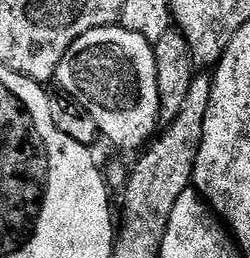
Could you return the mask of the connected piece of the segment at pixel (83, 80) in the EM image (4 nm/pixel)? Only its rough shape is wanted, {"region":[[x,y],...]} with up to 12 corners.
{"region":[[78,37],[55,86],[124,151],[162,123],[146,37]]}

